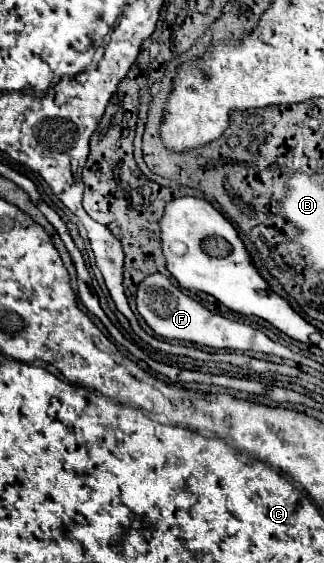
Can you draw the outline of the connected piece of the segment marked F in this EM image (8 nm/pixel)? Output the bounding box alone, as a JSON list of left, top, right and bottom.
[136,272,302,362]

